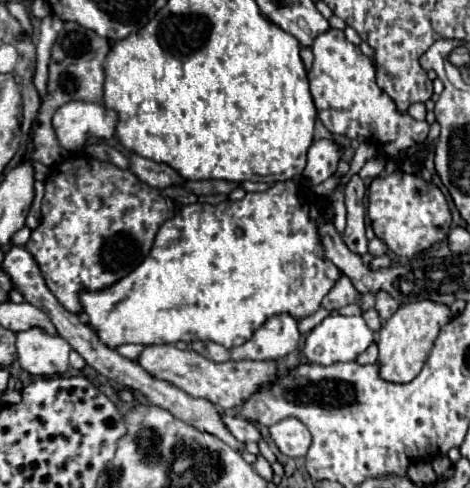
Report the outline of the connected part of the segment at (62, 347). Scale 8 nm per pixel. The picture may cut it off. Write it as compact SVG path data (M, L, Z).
M31 327L17 333L17 361L21 369L31 375L55 375L65 373L69 367L71 345L59 337L49 335L41 327Z

